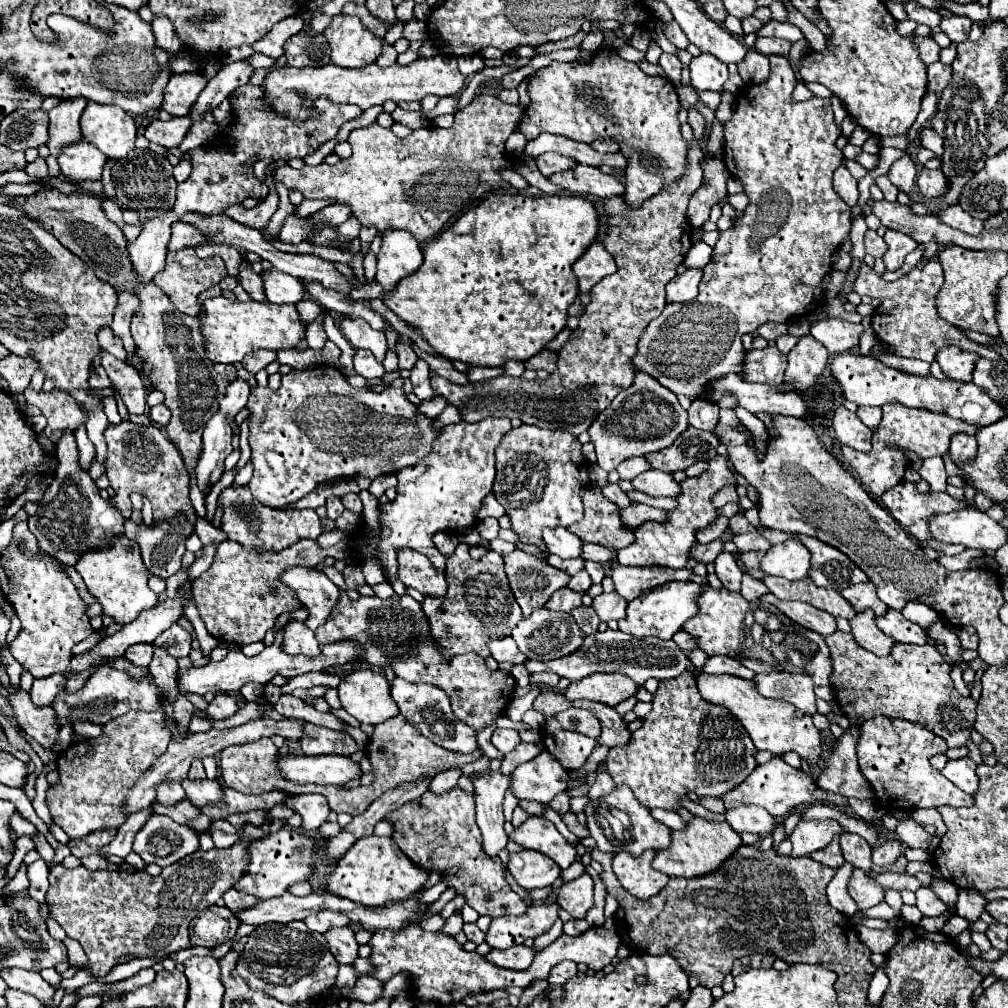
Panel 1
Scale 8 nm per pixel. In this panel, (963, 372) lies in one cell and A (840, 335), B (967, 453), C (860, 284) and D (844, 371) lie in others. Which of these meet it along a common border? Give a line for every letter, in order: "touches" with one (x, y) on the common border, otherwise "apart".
A: apart
B: apart
C: touches (960, 348)
D: touches (960, 381)

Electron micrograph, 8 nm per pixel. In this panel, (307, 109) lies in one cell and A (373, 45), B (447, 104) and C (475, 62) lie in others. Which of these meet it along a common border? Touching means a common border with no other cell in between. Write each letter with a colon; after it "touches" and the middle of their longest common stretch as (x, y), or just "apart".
A: touches (350, 68)
B: touches (448, 96)
C: touches (458, 68)

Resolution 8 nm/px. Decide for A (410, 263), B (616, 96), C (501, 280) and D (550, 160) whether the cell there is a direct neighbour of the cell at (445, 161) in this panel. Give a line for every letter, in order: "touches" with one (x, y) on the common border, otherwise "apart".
A: touches (407, 231)
B: touches (520, 119)
C: touches (450, 222)
D: apart

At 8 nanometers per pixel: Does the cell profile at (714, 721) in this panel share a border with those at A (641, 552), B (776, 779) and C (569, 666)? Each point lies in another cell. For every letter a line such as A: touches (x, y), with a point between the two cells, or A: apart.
A: apart
B: touches (741, 782)
C: touches (680, 674)

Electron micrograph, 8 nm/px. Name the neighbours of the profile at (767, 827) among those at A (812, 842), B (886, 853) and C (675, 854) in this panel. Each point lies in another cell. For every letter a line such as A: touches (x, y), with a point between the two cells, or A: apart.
A: apart
B: apart
C: touches (732, 827)

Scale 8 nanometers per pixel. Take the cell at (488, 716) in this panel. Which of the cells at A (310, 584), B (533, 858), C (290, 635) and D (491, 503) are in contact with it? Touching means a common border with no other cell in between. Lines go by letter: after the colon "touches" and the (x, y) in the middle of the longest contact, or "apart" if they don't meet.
A: touches (329, 614)
B: apart
C: touches (316, 637)
D: apart

